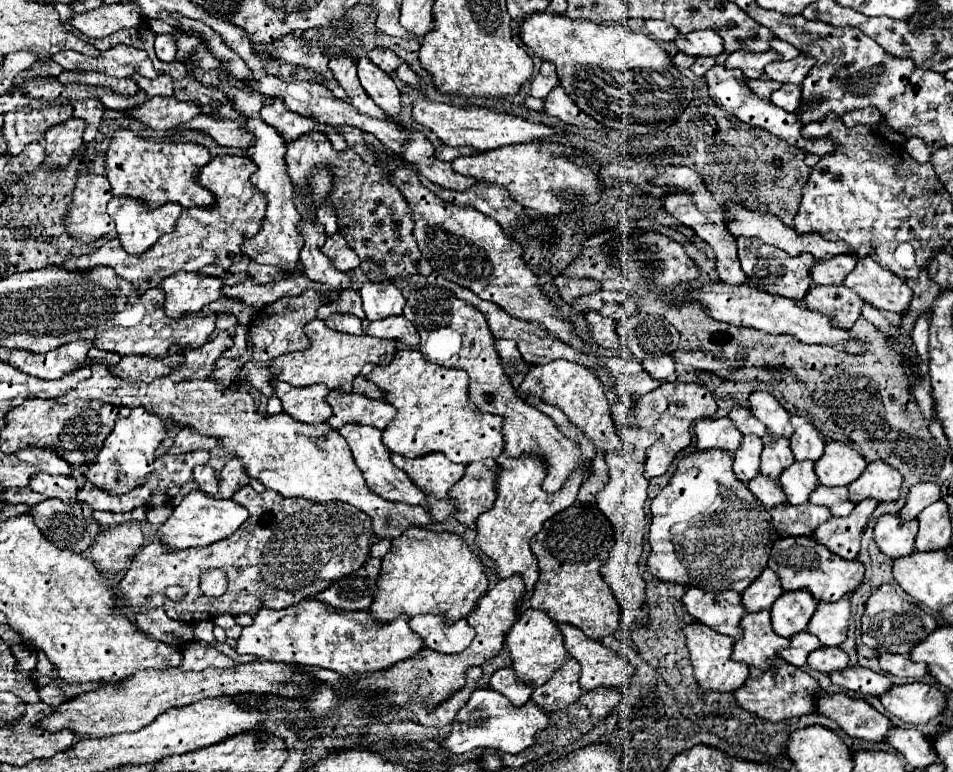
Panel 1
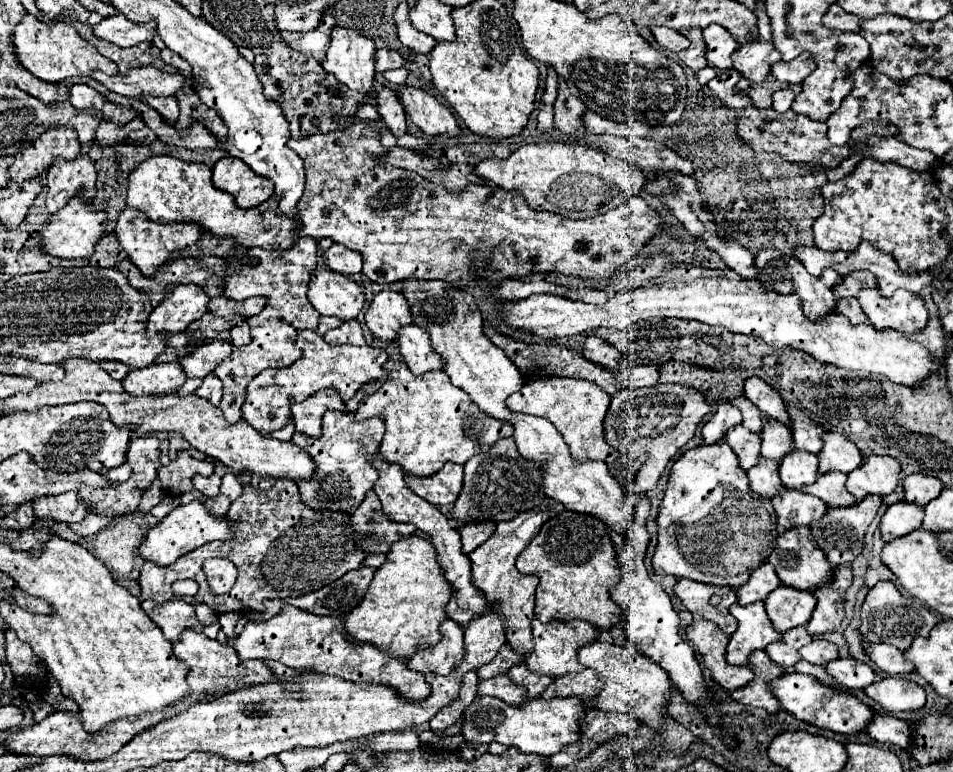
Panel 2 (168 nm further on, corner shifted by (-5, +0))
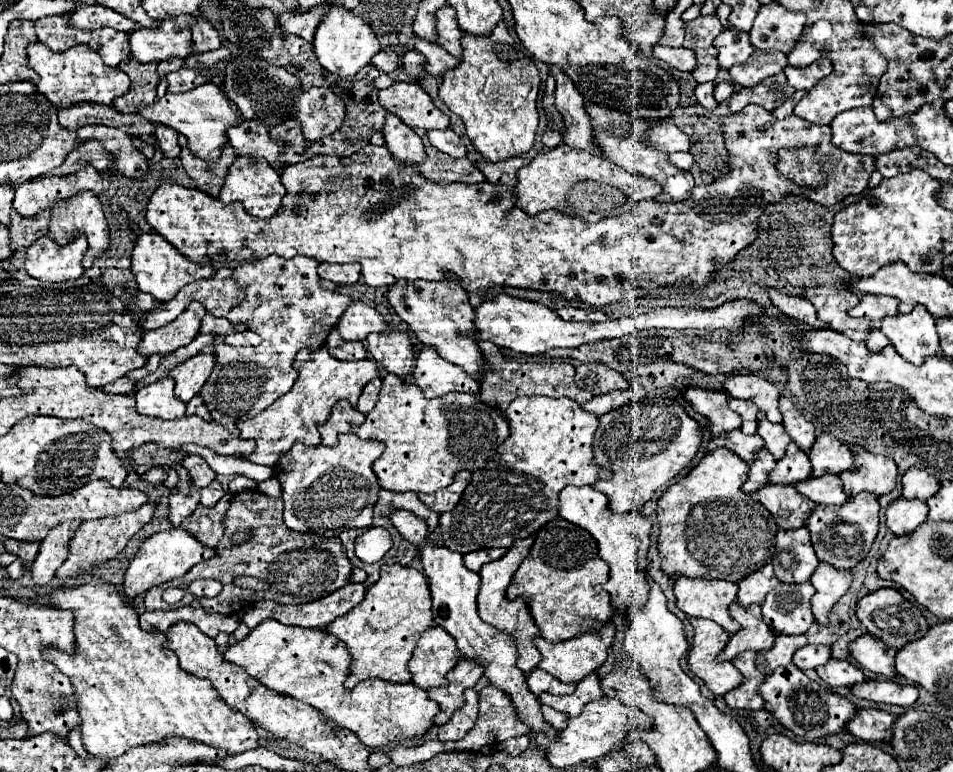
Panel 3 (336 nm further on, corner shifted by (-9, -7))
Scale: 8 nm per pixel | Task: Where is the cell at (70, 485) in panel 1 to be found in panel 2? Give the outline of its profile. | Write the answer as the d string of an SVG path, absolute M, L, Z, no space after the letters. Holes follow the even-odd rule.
M69 491L65 495L51 495L51 497L41 497L35 499L35 515L41 521L61 521L61 523L77 523L83 521L87 515L85 505L79 507L77 501L77 491Z

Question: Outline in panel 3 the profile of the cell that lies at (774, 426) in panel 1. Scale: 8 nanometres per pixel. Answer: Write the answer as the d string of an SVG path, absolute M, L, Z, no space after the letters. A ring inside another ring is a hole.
M737 374L725 382L725 390L733 398L753 400L771 422L783 422L777 400L779 392L773 382L765 380L759 374Z

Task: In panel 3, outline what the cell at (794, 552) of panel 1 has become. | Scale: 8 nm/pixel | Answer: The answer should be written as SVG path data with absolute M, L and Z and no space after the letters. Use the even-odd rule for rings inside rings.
M803 526L793 532L779 532L771 564L775 568L775 576L785 584L809 582L821 564L811 546L809 530Z

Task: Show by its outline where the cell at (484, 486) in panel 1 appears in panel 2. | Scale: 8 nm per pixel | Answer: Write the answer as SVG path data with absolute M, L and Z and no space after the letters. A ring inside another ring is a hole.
M473 523L473 525L463 525L459 527L459 535L463 541L463 553L469 555L471 551L475 551L479 545L485 543L487 537L491 537L495 533L495 523Z

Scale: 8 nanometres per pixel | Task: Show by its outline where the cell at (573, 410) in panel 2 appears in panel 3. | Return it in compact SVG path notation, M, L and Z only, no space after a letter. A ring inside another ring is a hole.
M549 396L517 398L509 404L505 414L509 420L509 438L503 446L499 446L497 454L485 468L473 472L473 478L465 488L465 494L475 500L475 506L463 506L463 502L459 502L453 510L439 518L439 544L459 554L493 546L509 548L517 538L527 538L531 532L539 530L545 522L557 516L557 494L563 486L595 484L597 480L611 476L593 462L593 434L599 428L599 416L583 410L575 400Z

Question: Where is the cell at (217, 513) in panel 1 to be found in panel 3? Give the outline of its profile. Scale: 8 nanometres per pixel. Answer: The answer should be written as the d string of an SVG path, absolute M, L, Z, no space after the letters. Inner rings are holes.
M177 526L177 528L171 528L171 530L165 530L165 532L157 532L153 536L149 536L143 546L137 550L137 554L133 556L129 568L127 568L127 574L125 574L125 580L123 580L123 588L125 588L125 594L129 594L129 598L135 598L137 594L143 594L147 592L151 586L157 586L157 584L163 584L163 582L169 582L173 578L179 578L183 576L191 566L203 562L203 560L209 560L217 554L215 548L207 548L203 546L187 528L183 526Z

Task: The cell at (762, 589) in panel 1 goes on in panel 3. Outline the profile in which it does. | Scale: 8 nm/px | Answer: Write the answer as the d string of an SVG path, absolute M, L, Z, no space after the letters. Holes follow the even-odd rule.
M767 564L763 570L757 570L751 574L751 578L745 578L739 582L739 594L737 602L741 606L751 606L751 604L763 604L765 596L779 586L779 580L773 574L773 566Z

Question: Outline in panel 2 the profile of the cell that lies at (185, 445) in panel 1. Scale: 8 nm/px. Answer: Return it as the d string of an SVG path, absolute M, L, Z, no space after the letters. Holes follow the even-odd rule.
M167 435L167 439L169 439L169 457L171 459L175 459L175 453L177 451L187 451L195 459L203 459L205 457L201 451L195 451L181 435Z

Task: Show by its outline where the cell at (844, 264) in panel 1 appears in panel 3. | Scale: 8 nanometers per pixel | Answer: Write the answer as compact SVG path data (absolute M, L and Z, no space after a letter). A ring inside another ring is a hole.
M863 294L859 298L859 304L849 310L851 316L867 318L871 322L881 322L881 318L897 314L899 300L893 296L879 296L879 294Z

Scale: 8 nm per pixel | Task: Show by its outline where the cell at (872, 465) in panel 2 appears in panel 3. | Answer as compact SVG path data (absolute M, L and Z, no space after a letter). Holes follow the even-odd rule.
M871 452L857 454L853 460L853 468L855 470L847 470L839 476L845 484L845 494L849 498L857 496L859 492L873 492L877 496L883 496L895 488L897 466L887 456Z

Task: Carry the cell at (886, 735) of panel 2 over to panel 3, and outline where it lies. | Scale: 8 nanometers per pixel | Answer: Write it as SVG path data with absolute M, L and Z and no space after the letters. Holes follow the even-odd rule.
M859 710L847 724L847 730L865 742L889 742L893 736L893 722L895 716L885 710Z

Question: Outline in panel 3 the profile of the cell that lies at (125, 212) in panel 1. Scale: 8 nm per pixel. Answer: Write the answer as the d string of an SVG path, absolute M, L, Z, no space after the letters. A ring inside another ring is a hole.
M145 232L137 238L135 248L131 252L131 272L135 274L135 280L137 280L137 286L141 292L147 292L157 300L167 302L167 300L175 298L175 294L181 286L201 280L201 278L209 278L209 276L213 276L215 270L211 268L211 262L197 264L197 262L189 260L175 246L171 246L161 234Z

